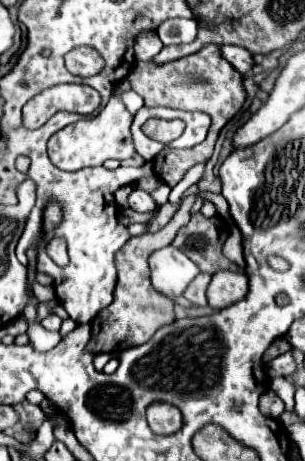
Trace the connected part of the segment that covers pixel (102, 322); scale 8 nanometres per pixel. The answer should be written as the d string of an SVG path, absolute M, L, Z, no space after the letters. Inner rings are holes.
M198 191L192 195L186 195L180 203L180 209L176 211L176 215L172 217L172 221L160 229L158 233L144 233L140 237L130 237L128 243L116 253L116 267L118 267L118 283L114 289L114 301L100 311L98 319L92 323L92 345L90 351L94 353L108 353L108 351L116 351L120 347L130 347L130 345L142 345L146 343L160 327L174 323L174 303L160 295L158 291L152 289L150 285L150 267L148 267L148 257L150 253L154 253L156 249L162 249L166 245L170 245L170 241L176 237L178 229L182 225L188 223L188 213L190 207L194 205L194 199L202 199L202 201L210 201L216 205L218 215L228 215L228 201L224 199L222 193L212 193L212 191Z

